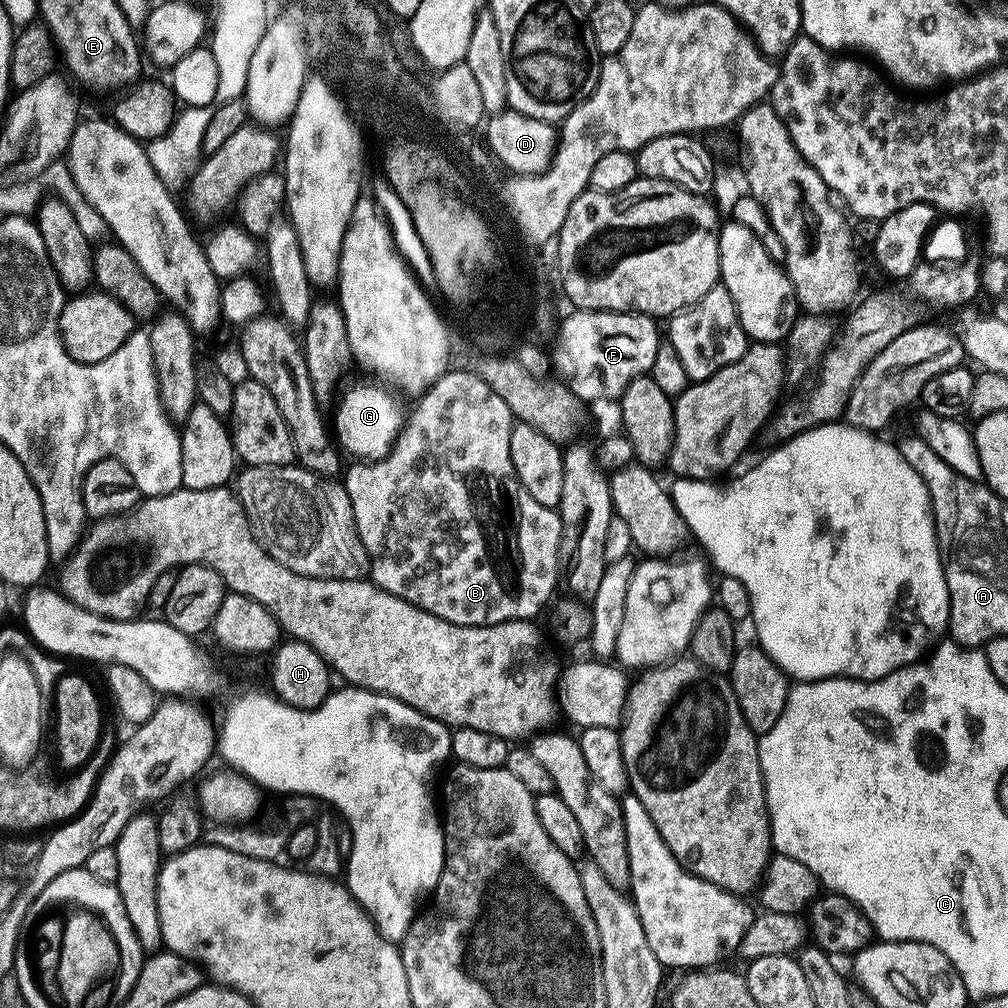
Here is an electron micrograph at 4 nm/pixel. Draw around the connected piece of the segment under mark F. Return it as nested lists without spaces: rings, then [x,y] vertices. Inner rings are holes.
[[[572,310],[564,320],[564,352],[568,355],[568,368],[572,371],[570,387],[579,401],[615,401],[626,390],[635,376],[651,373],[654,354],[662,343],[662,332],[656,329],[657,321],[650,316],[630,312],[593,312],[591,310]]]

